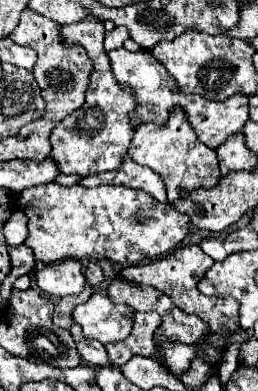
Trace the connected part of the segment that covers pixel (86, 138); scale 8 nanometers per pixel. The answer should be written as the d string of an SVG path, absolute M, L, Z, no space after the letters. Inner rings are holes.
M83 19L73 25L63 25L61 35L67 41L79 43L85 47L87 55L93 59L93 75L87 89L87 101L83 107L73 111L67 119L63 119L51 131L51 155L49 159L55 161L59 173L63 175L97 175L103 171L115 171L119 167L123 153L133 139L133 129L129 121L129 113L135 109L135 97L125 87L119 87L111 75L111 63L107 51L103 51L103 23L97 19Z

